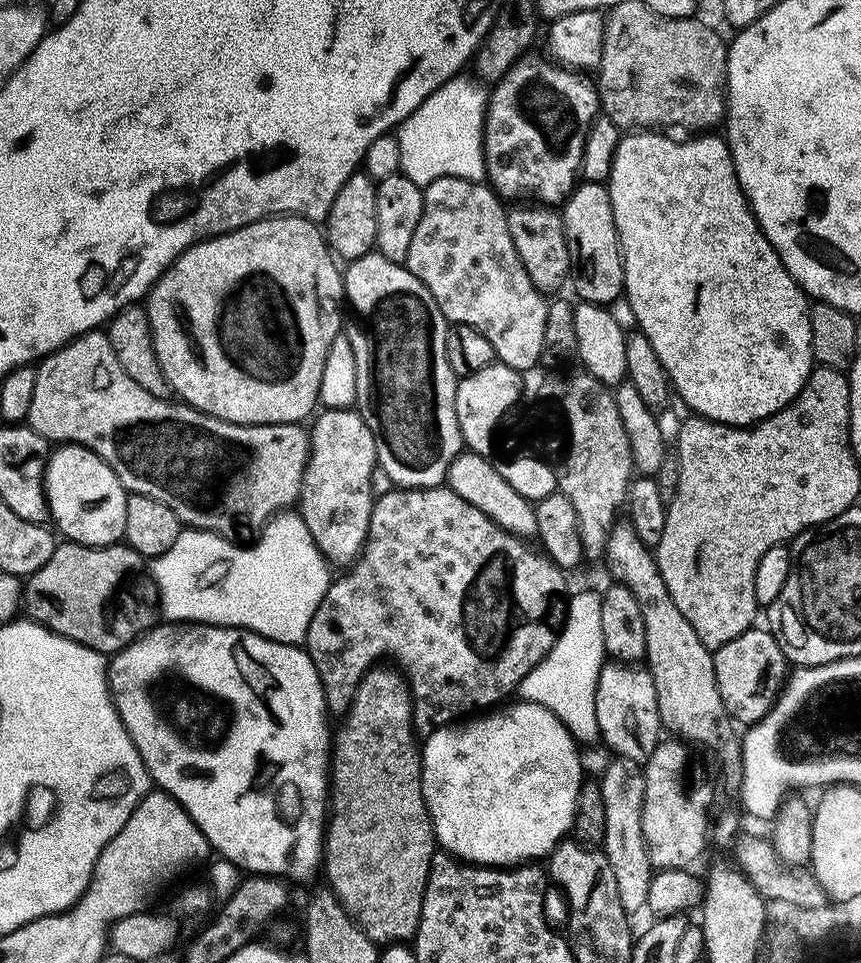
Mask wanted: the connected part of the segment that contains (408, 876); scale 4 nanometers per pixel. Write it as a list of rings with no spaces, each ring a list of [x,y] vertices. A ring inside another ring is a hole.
[[[385,666],[373,667],[367,672],[360,685],[356,687],[356,696],[352,699],[352,706],[343,717],[344,725],[340,733],[335,733],[334,747],[330,752],[330,815],[326,820],[326,835],[322,841],[322,872],[328,875],[327,887],[334,893],[336,900],[345,912],[360,927],[377,946],[391,946],[401,942],[408,942],[415,937],[420,925],[422,914],[422,898],[426,890],[426,878],[431,866],[431,858],[438,851],[436,832],[432,828],[432,819],[428,813],[428,807],[422,794],[420,785],[420,758],[418,744],[412,741],[412,728],[414,729],[414,700],[410,695],[409,685],[405,677],[399,671],[384,668]]]

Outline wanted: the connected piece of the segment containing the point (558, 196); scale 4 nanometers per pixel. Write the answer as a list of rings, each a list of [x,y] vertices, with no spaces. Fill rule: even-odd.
[[[525,54],[520,57],[519,60],[514,62],[514,66],[508,68],[508,72],[500,80],[495,81],[494,87],[496,88],[486,100],[486,111],[484,114],[484,170],[486,173],[486,180],[489,185],[494,189],[497,196],[501,198],[507,198],[507,196],[525,196],[525,201],[528,202],[539,202],[544,206],[560,206],[563,205],[564,201],[572,195],[574,189],[577,187],[578,179],[576,180],[576,175],[580,172],[580,163],[584,160],[584,143],[588,140],[588,131],[591,130],[592,124],[591,120],[595,118],[596,112],[601,111],[600,107],[600,97],[598,95],[597,89],[592,88],[583,80],[583,75],[577,74],[575,71],[568,70],[565,71],[565,76],[561,80],[540,80],[543,76],[548,76],[552,72],[552,68],[548,64],[536,64],[532,68],[531,55]],[[556,92],[561,96],[562,99],[568,103],[568,108],[572,113],[564,112],[561,116],[556,116]]]

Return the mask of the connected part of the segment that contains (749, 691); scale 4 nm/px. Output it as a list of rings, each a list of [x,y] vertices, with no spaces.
[[[753,626],[738,638],[724,643],[713,651],[715,682],[718,684],[719,696],[722,698],[725,713],[749,726],[761,719],[772,707],[776,690],[762,686],[764,682],[781,683],[788,670],[788,661],[769,629]]]

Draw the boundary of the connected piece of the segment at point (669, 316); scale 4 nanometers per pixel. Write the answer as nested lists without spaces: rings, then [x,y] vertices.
[[[640,130],[628,134],[616,148],[612,156],[612,169],[608,172],[606,187],[610,194],[610,202],[614,210],[614,222],[620,235],[620,253],[624,255],[624,296],[628,300],[628,308],[636,319],[635,327],[646,338],[650,338],[650,346],[654,346],[654,354],[658,354],[658,362],[668,375],[669,385],[680,395],[680,400],[689,409],[689,413],[704,416],[717,424],[733,426],[751,426],[780,412],[792,403],[794,397],[804,389],[808,375],[812,373],[812,335],[810,334],[809,297],[797,284],[780,261],[780,255],[760,229],[760,223],[751,210],[748,199],[744,197],[742,186],[736,177],[736,167],[732,161],[732,151],[728,149],[728,141],[723,135],[700,134],[697,140],[688,140],[683,144],[680,140],[671,140],[671,135],[661,134],[656,130]]]

